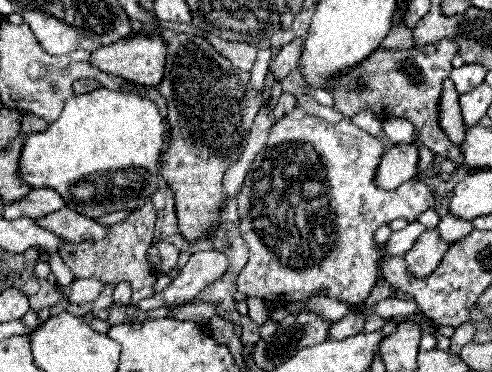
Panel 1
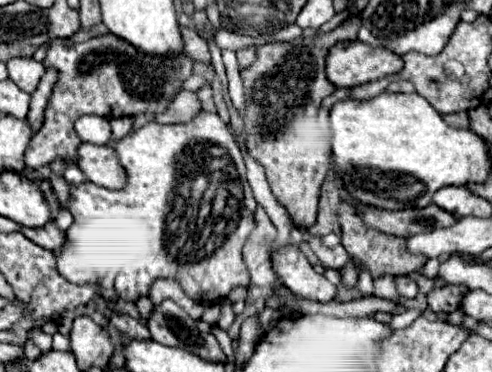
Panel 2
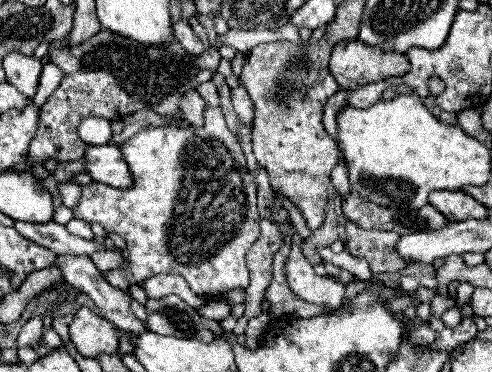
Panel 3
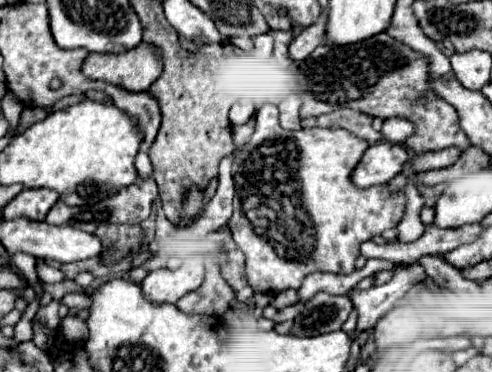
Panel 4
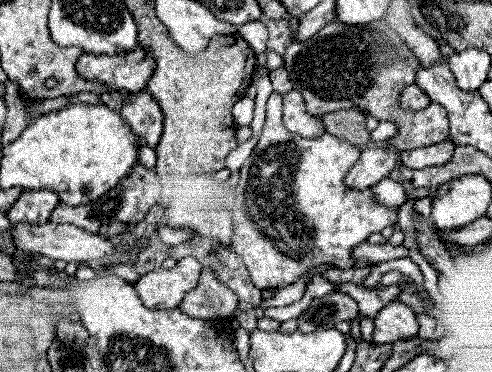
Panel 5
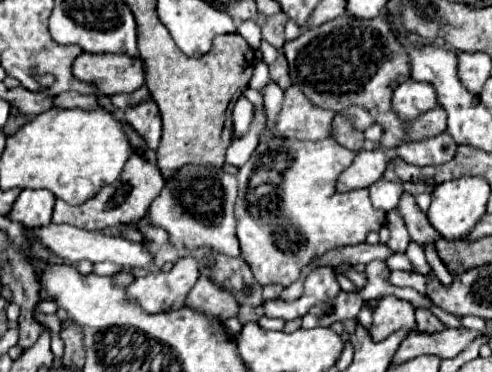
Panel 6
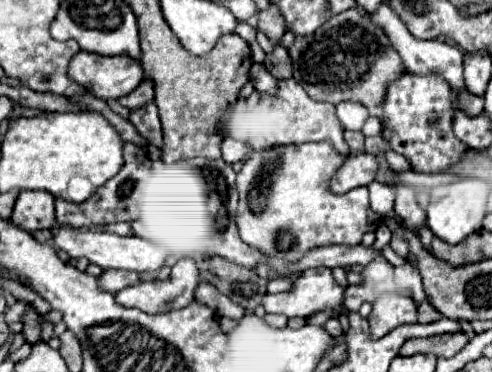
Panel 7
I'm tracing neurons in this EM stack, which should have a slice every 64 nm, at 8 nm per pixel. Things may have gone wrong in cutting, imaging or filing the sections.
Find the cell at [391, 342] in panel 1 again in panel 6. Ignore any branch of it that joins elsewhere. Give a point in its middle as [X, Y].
[389, 314]

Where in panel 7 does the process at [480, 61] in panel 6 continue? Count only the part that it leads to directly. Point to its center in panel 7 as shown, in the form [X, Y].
[477, 77]

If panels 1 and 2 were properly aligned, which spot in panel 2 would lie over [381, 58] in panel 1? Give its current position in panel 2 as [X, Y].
[112, 55]

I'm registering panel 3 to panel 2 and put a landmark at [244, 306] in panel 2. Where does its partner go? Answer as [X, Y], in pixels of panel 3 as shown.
[248, 307]

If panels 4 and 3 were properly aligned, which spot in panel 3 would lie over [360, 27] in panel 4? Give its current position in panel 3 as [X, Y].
[130, 17]

